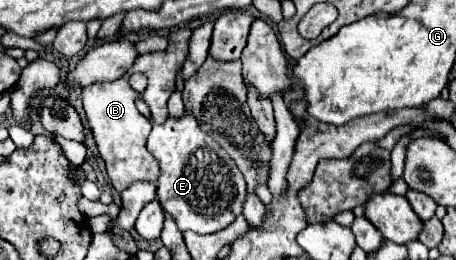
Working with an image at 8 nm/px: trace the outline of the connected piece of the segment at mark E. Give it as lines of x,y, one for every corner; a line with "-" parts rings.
192,115
182,119
170,119
162,125
154,125
148,137
148,151
160,163
158,177
158,201
164,213
172,215
178,229
196,231
200,235
226,229
246,201
246,181
222,147
210,139
196,123

